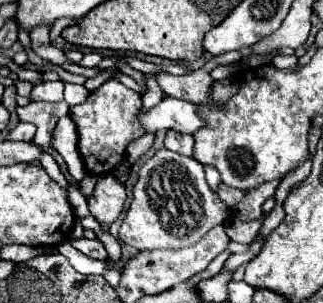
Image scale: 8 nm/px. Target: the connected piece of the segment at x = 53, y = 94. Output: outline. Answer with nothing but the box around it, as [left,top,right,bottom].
[30,81,64,101]

